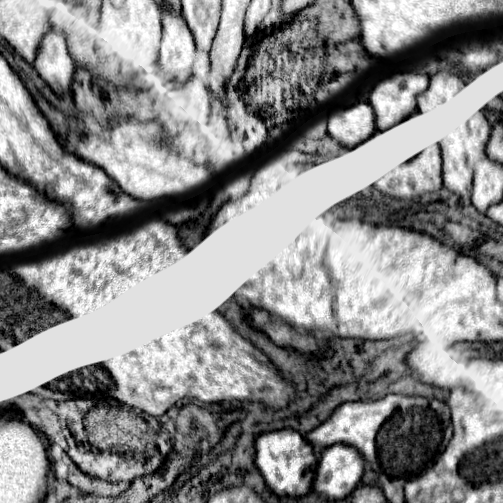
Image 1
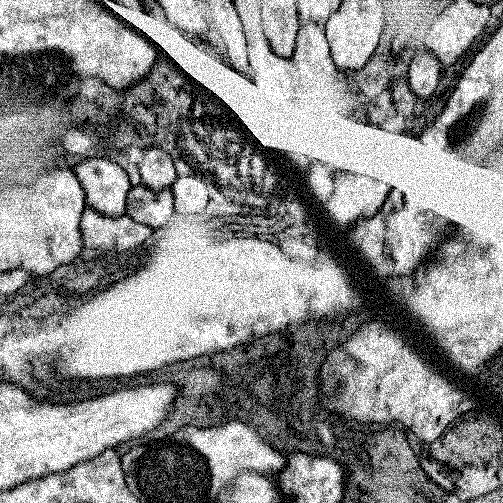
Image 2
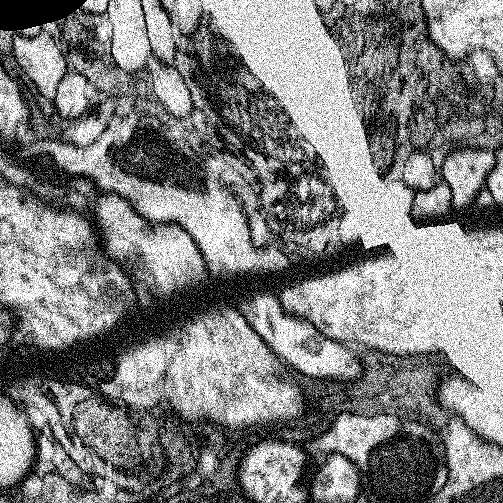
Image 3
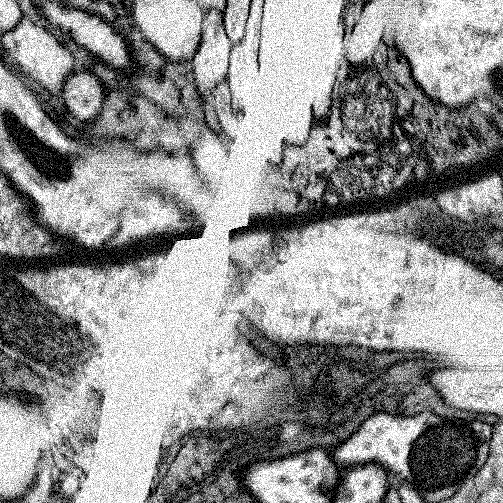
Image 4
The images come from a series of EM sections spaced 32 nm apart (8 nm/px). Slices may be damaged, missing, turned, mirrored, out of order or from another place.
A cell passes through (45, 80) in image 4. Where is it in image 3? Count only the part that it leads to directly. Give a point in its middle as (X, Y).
(39, 58)

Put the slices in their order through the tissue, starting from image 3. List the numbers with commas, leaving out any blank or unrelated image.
3, 1, 2, 4

